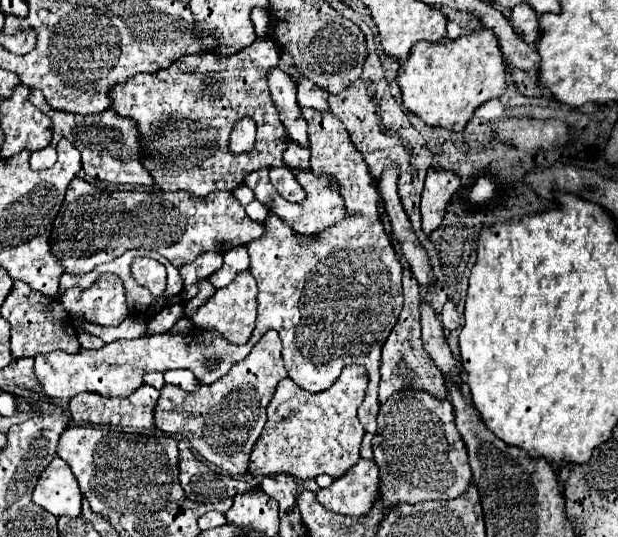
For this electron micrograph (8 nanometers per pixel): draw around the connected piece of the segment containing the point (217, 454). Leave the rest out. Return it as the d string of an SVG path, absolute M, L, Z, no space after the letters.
M270 329L252 347L252 351L232 369L210 385L200 385L188 393L176 385L164 385L154 407L154 427L164 433L180 433L188 437L192 449L206 461L224 469L230 475L242 475L254 441L266 423L266 405L274 393L274 385L286 377L282 365L282 342L279 334Z

